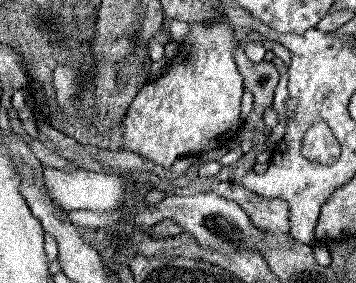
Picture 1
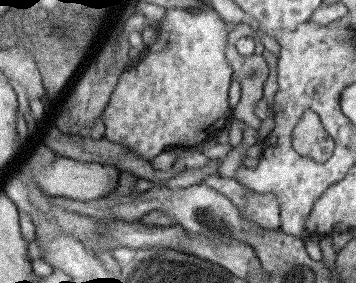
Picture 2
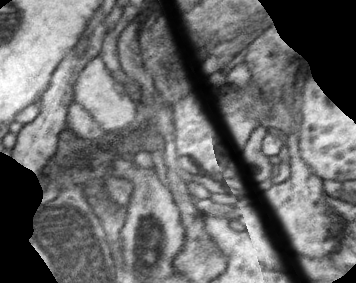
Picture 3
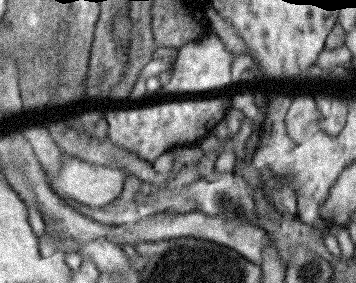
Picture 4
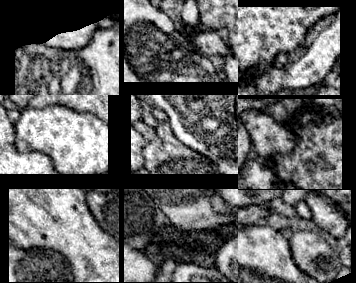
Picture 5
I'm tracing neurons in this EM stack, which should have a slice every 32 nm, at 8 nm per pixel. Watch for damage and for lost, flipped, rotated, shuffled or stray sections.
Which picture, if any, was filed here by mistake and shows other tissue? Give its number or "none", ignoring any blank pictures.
5

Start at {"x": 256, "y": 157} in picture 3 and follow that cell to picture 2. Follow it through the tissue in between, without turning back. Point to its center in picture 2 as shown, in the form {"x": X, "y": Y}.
{"x": 250, "y": 71}

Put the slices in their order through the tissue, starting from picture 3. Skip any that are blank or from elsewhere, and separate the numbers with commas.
3, 1, 2, 4

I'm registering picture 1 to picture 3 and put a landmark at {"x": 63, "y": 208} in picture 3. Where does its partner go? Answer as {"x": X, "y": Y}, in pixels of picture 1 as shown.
{"x": 146, "y": 281}

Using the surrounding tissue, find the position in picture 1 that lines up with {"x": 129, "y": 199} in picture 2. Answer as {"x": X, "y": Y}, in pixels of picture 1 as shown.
{"x": 144, "y": 209}

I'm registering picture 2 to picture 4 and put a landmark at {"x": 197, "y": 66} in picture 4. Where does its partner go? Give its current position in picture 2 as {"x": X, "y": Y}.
{"x": 189, "y": 32}

